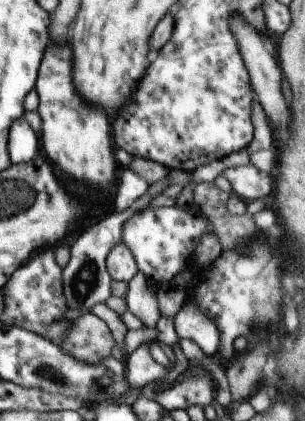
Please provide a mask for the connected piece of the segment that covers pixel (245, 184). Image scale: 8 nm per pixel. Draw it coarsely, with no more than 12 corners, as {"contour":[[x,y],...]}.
{"contour":[[251,164],[221,174],[244,202],[265,198],[271,176]]}

